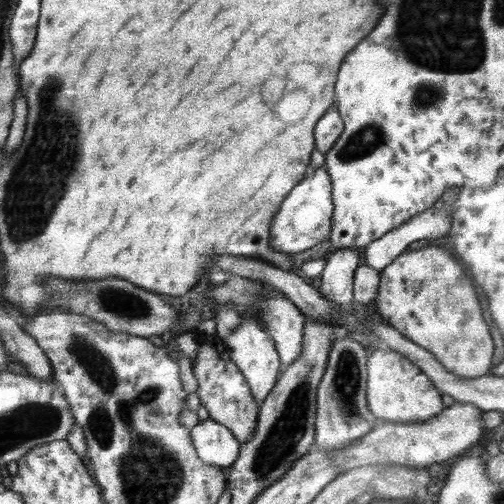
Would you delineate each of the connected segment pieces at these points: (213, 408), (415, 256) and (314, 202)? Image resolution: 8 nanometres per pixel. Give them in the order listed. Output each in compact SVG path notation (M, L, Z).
M197 333L197 352L195 353L192 371L198 382L197 394L201 406L206 408L209 418L232 431L240 444L254 437L254 427L258 419L258 406L252 397L250 387L240 373L237 365L231 360L230 352L223 340L216 336Z
M425 246L418 250L406 250L402 254L398 255L398 258L394 259L392 263L388 264L386 268L381 270L380 273L380 286L379 292L375 298L376 306L378 306L378 312L382 315L382 321L388 323L388 325L396 328L403 336L412 340L415 344L422 346L427 352L430 352L435 360L438 360L439 364L450 373L455 376L461 377L462 379L474 379L485 376L489 374L492 363L493 363L493 353L494 353L494 334L491 331L492 326L486 326L484 318L482 318L482 309L480 309L480 303L478 302L478 296L474 294L474 286L470 284L472 280L468 280L468 275L466 274L466 267L458 261L451 250L446 250L442 246Z
M323 167L311 169L296 183L270 221L269 243L276 252L296 254L326 240L332 227L332 182Z

